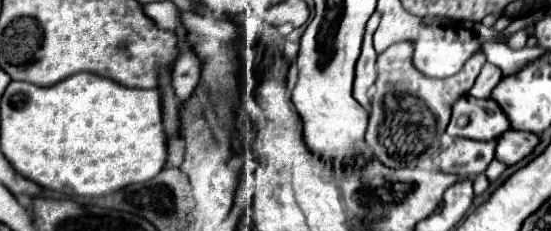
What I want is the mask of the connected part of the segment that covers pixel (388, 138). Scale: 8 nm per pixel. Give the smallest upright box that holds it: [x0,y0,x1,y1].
[365,42,487,168]

